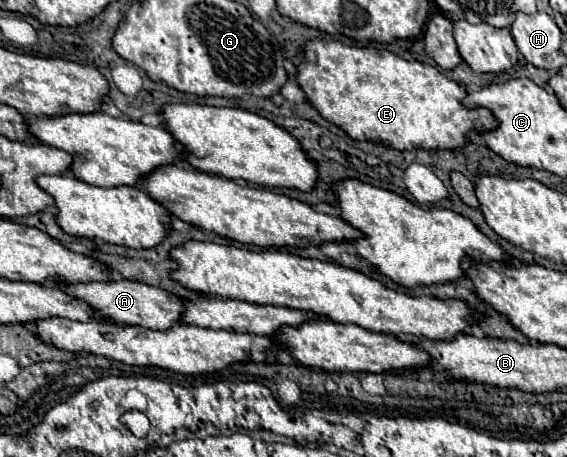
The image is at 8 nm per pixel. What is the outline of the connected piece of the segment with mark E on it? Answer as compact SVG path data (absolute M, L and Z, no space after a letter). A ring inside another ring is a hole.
M314 39L306 45L306 63L298 65L298 83L306 91L308 101L330 123L344 129L352 139L372 141L394 147L396 151L426 149L462 149L472 133L484 133L498 127L496 117L486 107L466 107L462 99L468 95L466 87L458 81L446 79L436 67L428 63L410 63L386 49L374 47L348 47L340 41Z

